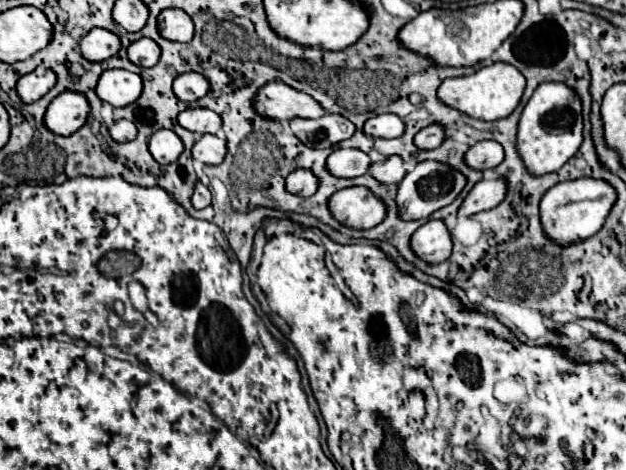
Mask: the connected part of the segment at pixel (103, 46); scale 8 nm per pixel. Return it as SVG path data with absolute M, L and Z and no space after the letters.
M103 28L89 30L79 42L81 56L85 56L85 60L89 60L89 62L101 62L101 60L115 56L119 46L121 46L119 38Z

